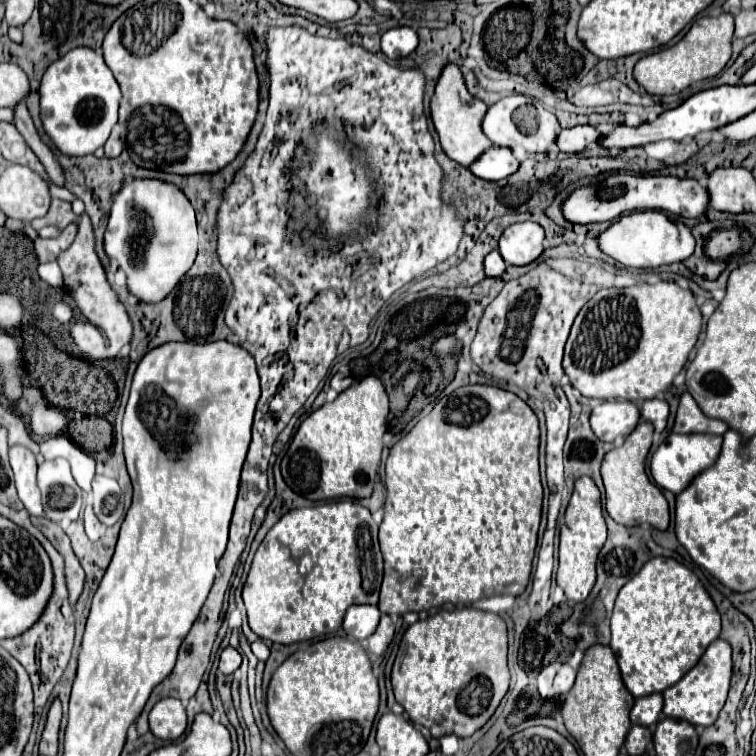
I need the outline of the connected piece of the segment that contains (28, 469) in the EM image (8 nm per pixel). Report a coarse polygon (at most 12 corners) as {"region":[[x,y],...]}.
{"region":[[27,447],[9,449],[15,487],[31,515],[43,517],[35,455]]}

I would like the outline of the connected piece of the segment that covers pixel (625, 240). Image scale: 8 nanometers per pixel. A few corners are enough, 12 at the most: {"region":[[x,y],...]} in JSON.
{"region":[[633,211],[599,235],[625,267],[685,261],[695,237],[661,211]]}

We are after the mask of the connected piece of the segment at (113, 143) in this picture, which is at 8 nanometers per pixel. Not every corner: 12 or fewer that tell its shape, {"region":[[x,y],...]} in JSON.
{"region":[[117,133],[105,143],[105,157],[117,157],[123,143]]}

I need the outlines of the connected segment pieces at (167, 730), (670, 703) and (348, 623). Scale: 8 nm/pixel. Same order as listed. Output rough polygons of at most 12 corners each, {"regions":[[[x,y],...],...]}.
{"regions":[[[157,701],[149,713],[151,733],[179,739],[187,727],[183,703]],[[715,639],[663,693],[663,713],[713,725],[727,699],[731,645]],[[353,605],[347,609],[343,629],[363,641],[379,625],[377,605]]]}

